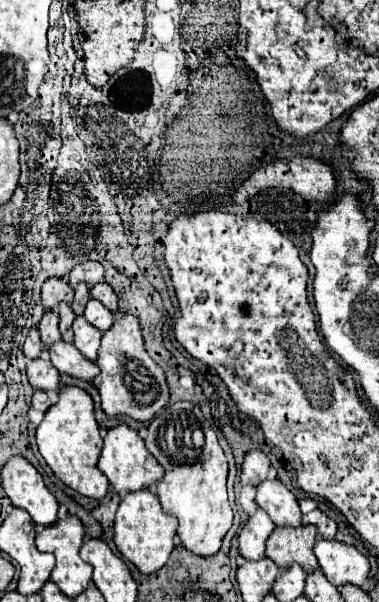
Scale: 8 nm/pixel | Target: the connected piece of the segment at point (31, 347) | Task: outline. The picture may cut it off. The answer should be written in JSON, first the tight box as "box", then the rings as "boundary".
{"box":[22,328,44,360],"boundary":[[[32,328],[30,334],[28,334],[28,338],[26,338],[26,342],[24,342],[22,352],[24,352],[26,358],[34,360],[34,358],[38,358],[38,356],[42,354],[42,350],[44,350],[44,348],[42,348],[42,342],[40,342],[40,334],[38,334],[36,328]]]}

